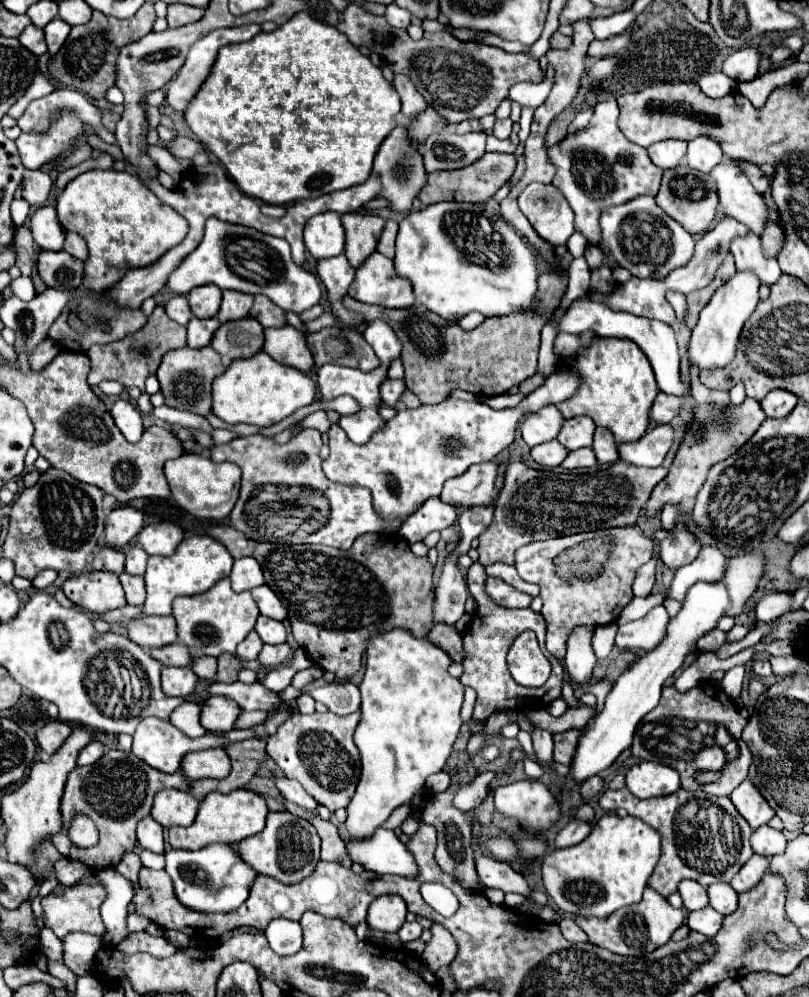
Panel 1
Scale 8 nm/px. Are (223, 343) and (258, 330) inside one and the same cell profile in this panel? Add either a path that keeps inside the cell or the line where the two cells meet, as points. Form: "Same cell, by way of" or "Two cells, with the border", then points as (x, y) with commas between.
Same cell, by way of (224, 344)

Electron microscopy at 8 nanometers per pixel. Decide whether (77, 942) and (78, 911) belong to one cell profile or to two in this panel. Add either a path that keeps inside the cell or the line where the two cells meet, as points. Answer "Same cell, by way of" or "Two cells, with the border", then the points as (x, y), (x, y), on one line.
Two cells, with the border (62, 940), (64, 939), (64, 937), (66, 937), (66, 935), (75, 932), (102, 934), (106, 931)

